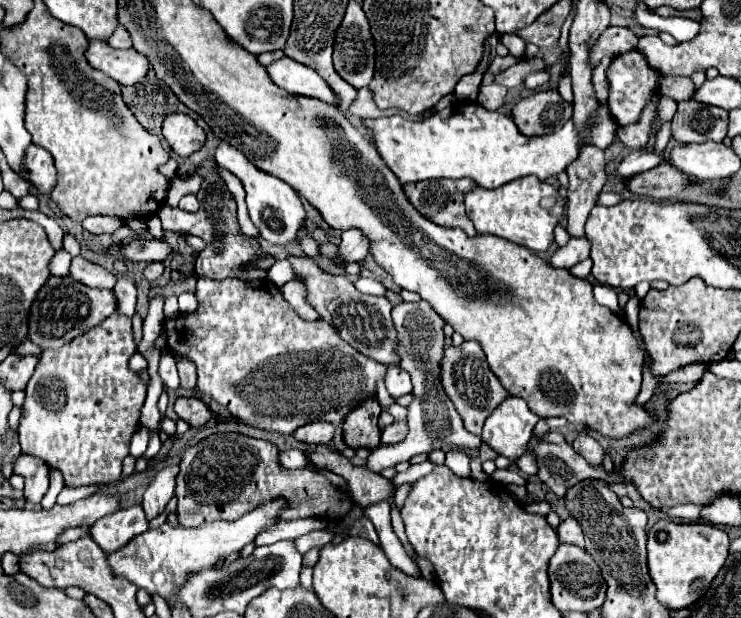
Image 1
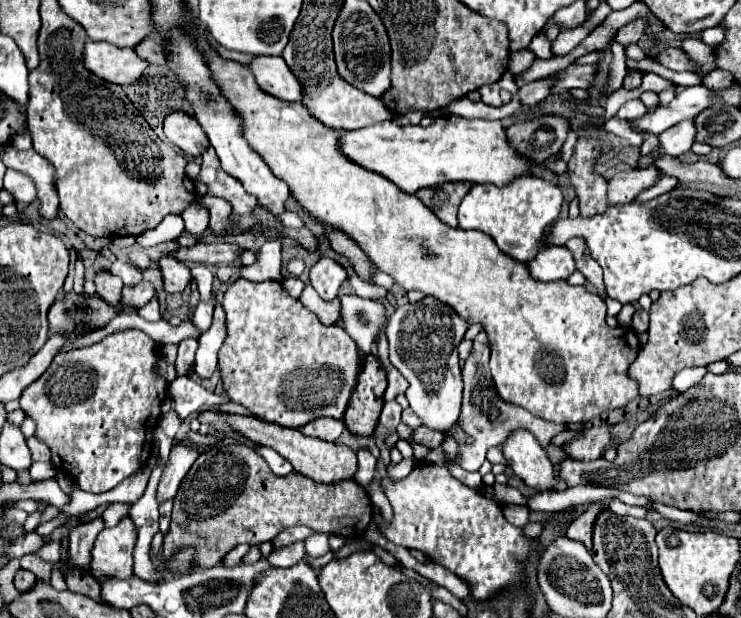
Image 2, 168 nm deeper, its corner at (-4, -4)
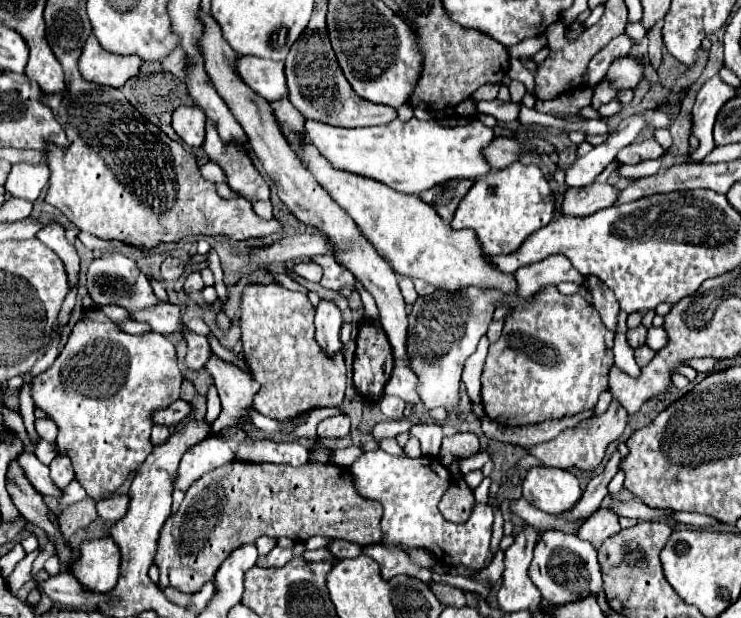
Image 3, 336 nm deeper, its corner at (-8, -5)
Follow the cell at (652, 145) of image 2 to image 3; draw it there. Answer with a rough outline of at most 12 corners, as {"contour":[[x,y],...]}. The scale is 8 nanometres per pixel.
{"contour":[[655,139],[621,149],[617,159],[625,165],[659,159],[661,145]]}

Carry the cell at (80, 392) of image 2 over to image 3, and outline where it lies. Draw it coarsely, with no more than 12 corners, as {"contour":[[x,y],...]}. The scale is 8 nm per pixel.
{"contour":[[83,313],[31,381],[89,497],[153,451],[175,347]]}

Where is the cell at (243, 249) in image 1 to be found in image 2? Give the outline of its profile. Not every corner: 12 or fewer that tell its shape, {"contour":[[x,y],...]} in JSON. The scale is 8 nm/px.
{"contour":[[211,146],[203,154],[201,174],[211,196],[231,202],[233,214],[245,214],[257,200],[221,168]]}

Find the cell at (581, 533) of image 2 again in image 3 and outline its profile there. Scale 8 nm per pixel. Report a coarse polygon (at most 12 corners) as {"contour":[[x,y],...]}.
{"contour":[[605,497],[601,507],[583,521],[579,539],[595,549],[619,531],[611,509],[617,499]]}

